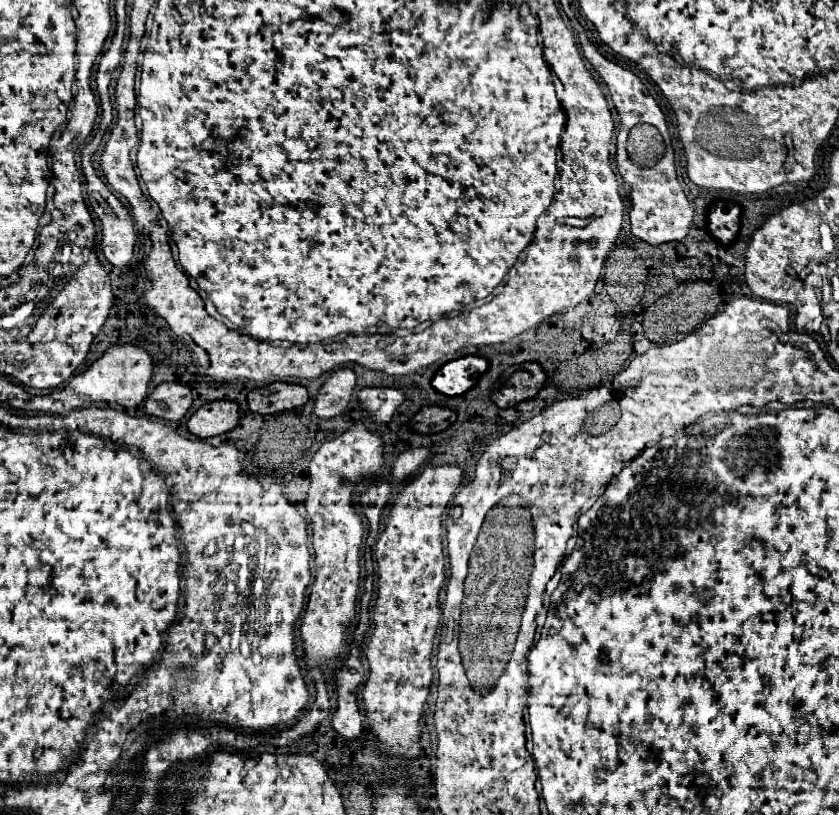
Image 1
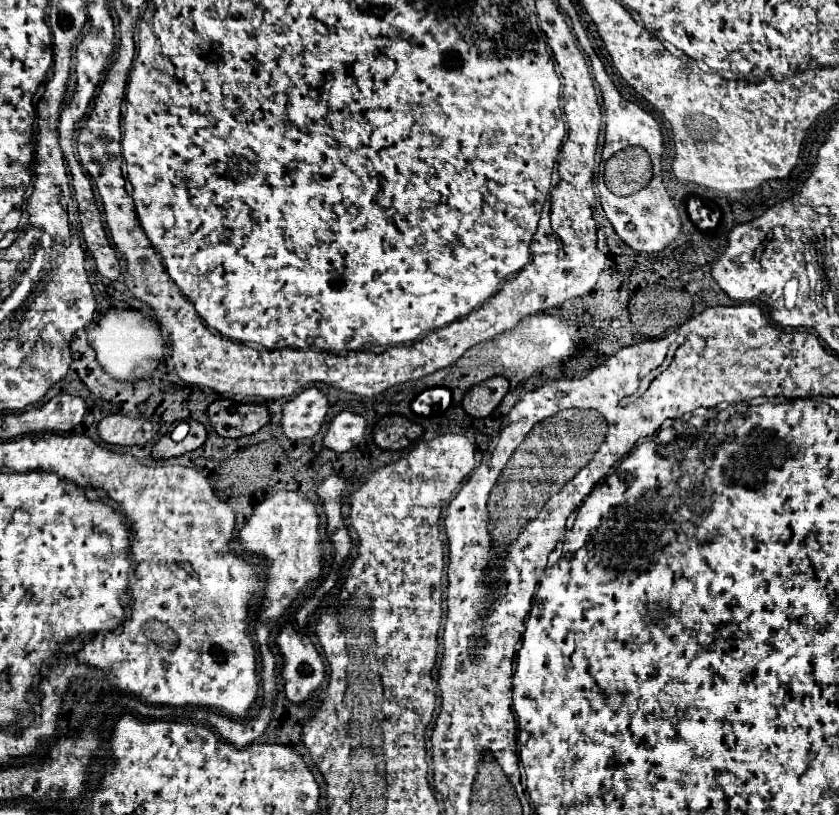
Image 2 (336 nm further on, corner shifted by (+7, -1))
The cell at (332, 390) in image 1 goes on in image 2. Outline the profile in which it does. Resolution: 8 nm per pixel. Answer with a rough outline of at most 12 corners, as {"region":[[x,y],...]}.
{"region":[[308,388],[282,408],[290,440],[318,434],[328,400]]}

